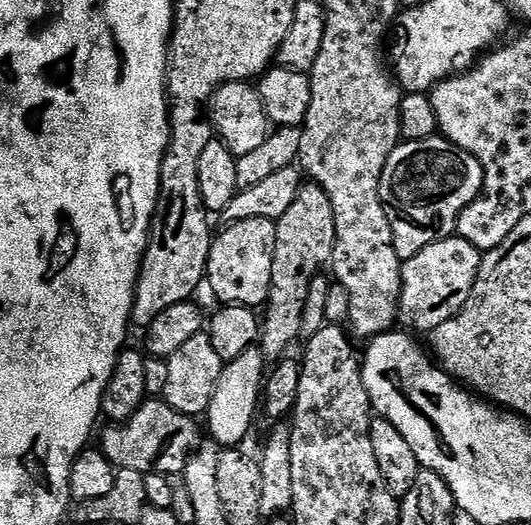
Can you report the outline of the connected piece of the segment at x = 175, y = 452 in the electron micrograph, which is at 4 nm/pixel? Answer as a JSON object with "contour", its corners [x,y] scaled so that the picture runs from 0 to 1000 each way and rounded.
{"contour":[[[303,758],[277,760],[273,770],[266,770],[256,781],[256,789],[249,789],[249,796],[234,808],[207,808],[202,823],[194,827],[188,851],[192,863],[203,872],[203,880],[215,884],[217,893],[239,891],[241,895],[256,895],[264,901],[292,899],[303,907],[322,910],[333,909],[350,893],[350,884],[358,870],[375,859],[373,844],[379,842],[380,830],[384,838],[384,823],[373,817],[375,802],[362,792],[348,792],[331,781],[324,781],[324,773],[316,773],[313,764]]]}

